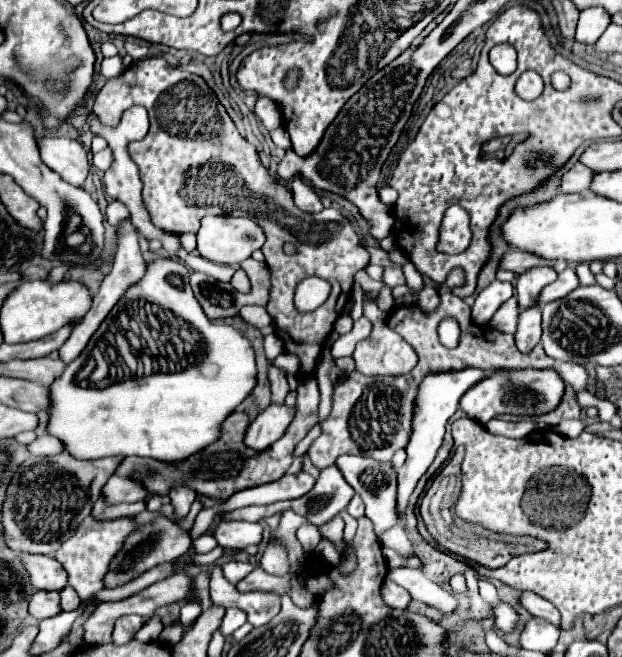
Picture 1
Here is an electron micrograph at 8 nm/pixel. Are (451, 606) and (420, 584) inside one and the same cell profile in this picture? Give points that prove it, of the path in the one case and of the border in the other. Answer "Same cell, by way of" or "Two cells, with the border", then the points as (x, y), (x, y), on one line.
Same cell, by way of (436, 597)

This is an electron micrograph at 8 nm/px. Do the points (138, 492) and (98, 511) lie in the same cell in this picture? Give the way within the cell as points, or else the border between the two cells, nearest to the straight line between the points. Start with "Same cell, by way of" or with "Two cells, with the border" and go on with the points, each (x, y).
Two cells, with the border (102, 493), (105, 495), (105, 498), (108, 500), (108, 503), (111, 504), (146, 501)

